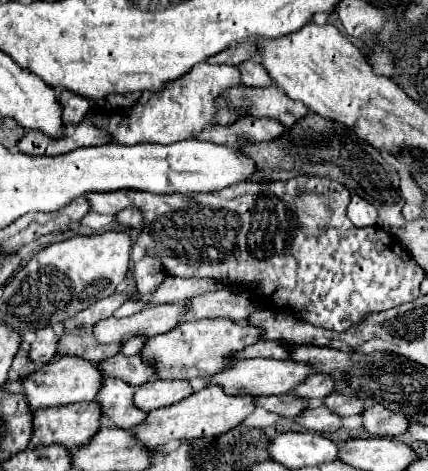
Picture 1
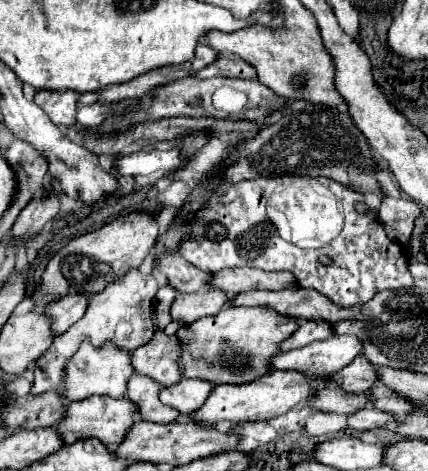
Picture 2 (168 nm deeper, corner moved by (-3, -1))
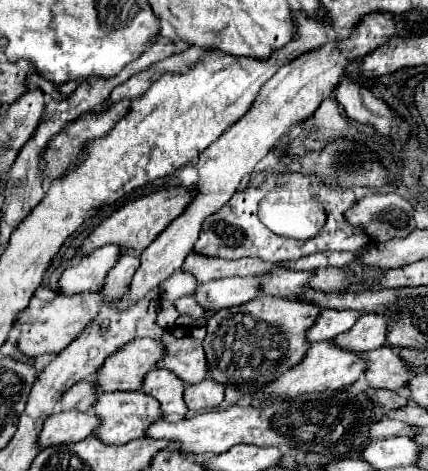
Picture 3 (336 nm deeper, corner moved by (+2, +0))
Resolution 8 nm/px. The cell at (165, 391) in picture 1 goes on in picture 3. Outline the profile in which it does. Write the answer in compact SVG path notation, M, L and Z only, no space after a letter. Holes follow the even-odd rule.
M205 379L197 385L187 385L185 391L185 403L191 411L203 411L203 409L215 409L225 397L225 387L213 379Z

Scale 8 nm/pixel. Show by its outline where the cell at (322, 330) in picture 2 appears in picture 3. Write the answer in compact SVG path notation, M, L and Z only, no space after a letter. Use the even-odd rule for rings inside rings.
M325 309L323 315L319 317L319 323L315 323L315 327L311 327L311 331L307 331L307 339L319 341L319 339L337 337L337 335L349 331L361 315L363 315L361 311L353 311L353 309L341 309L341 311Z

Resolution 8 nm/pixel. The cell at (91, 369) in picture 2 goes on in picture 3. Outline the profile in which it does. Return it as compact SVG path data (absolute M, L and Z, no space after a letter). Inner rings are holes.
M133 339L123 347L123 351L117 351L117 355L111 355L107 363L97 371L97 383L99 391L137 391L143 385L145 375L157 365L157 361L165 355L165 345L155 339Z

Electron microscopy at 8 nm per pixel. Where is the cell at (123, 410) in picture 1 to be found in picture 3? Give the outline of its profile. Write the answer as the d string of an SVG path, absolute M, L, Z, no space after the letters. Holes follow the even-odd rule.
M169 369L151 371L151 375L147 375L147 379L143 383L143 391L153 395L161 403L165 417L169 417L169 415L185 417L185 413L189 411L183 401L185 383Z

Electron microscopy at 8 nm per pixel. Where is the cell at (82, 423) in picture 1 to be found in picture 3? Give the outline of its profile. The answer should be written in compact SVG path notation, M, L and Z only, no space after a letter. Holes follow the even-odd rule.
M131 391L131 393L99 393L99 401L95 405L95 413L99 413L99 419L103 419L103 427L95 431L99 439L111 445L123 445L133 439L145 437L151 423L161 419L161 407L159 401L143 391Z

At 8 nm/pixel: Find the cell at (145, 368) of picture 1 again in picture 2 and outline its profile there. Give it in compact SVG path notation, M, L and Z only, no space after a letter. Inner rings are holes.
M158 330L148 344L130 352L134 372L148 378L152 376L152 380L156 380L162 386L172 386L182 378L178 370L178 358L180 358L178 338L166 336L162 330Z

